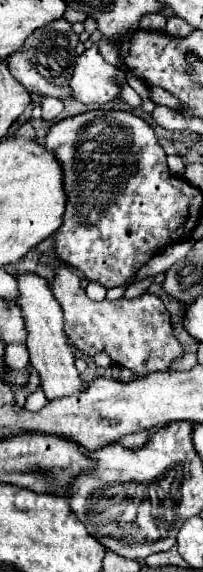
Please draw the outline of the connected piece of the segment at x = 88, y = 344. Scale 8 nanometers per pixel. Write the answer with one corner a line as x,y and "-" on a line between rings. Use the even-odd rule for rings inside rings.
59,268
55,272
53,294
65,312
65,334
85,356
93,358
99,352
107,352
115,364
145,376
155,370
169,370
173,360
185,354
183,344
175,336
169,312
159,296
143,294
133,300
121,298
115,302
93,302
79,286
79,276
67,268

